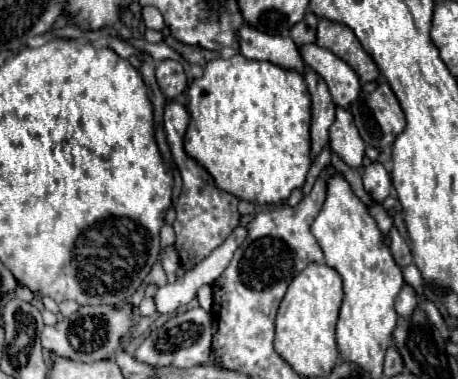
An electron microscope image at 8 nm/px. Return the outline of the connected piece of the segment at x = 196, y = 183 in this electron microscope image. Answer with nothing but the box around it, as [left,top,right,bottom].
[164,102,240,270]

